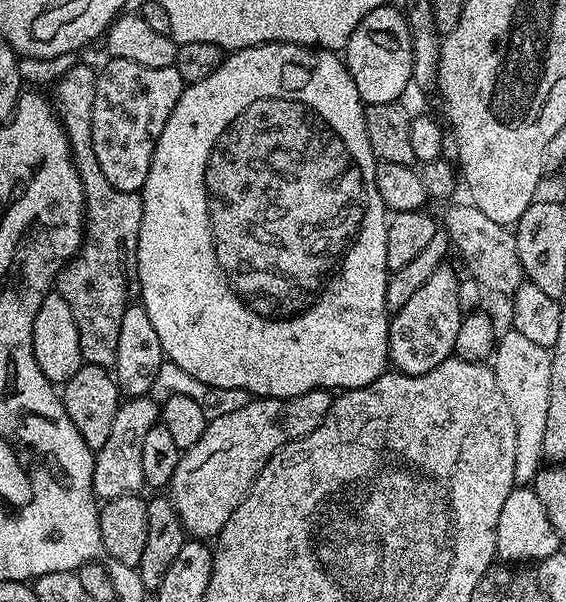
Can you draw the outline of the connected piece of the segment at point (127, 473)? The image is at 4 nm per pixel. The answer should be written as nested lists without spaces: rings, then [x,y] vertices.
[[[152,396],[130,397],[117,406],[107,443],[96,450],[93,459],[93,494],[102,502],[132,493],[140,494],[146,488],[143,479],[143,439],[146,438],[147,431],[151,431],[151,427],[158,423],[159,405]]]

